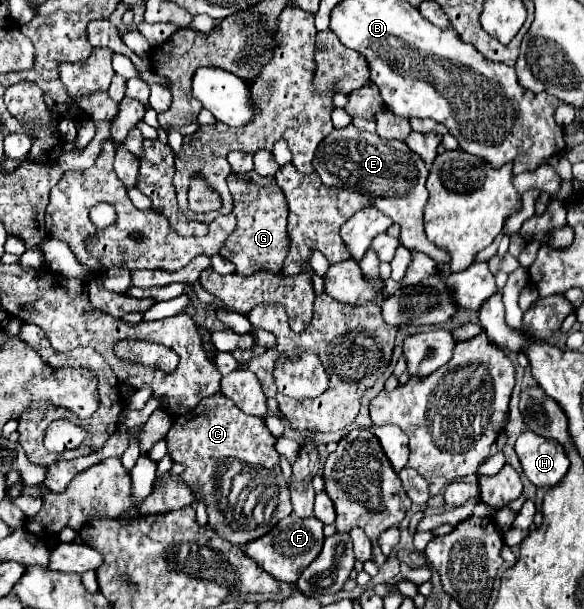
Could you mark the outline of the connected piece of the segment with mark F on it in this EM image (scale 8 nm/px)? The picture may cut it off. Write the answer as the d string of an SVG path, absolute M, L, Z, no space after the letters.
M294 514L286 516L284 520L280 520L274 530L270 530L266 536L252 540L250 544L246 544L244 552L254 558L262 568L266 568L268 574L272 574L276 580L286 582L286 584L296 584L298 576L318 558L318 552L322 552L322 544L324 544L324 524L310 516L310 518L298 518Z

